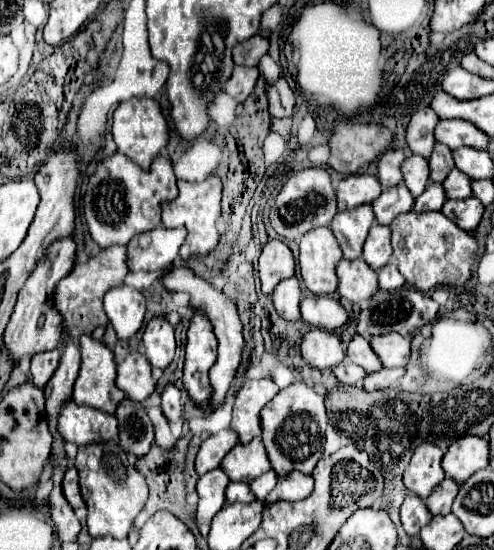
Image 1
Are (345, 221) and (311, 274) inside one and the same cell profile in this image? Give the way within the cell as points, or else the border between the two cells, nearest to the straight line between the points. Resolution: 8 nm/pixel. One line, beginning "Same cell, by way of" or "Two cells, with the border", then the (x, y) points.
Two cells, with the border (330, 227), (332, 229), (332, 232), (334, 233), (334, 236), (338, 239), (338, 242), (340, 243), (340, 248), (343, 252), (343, 259)

